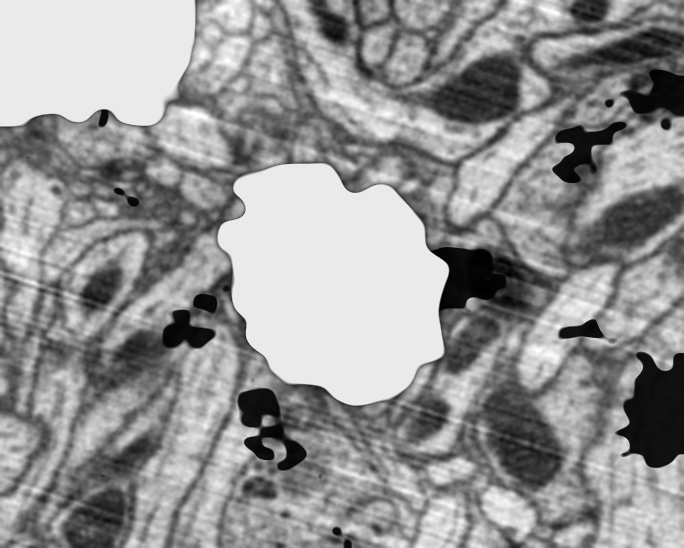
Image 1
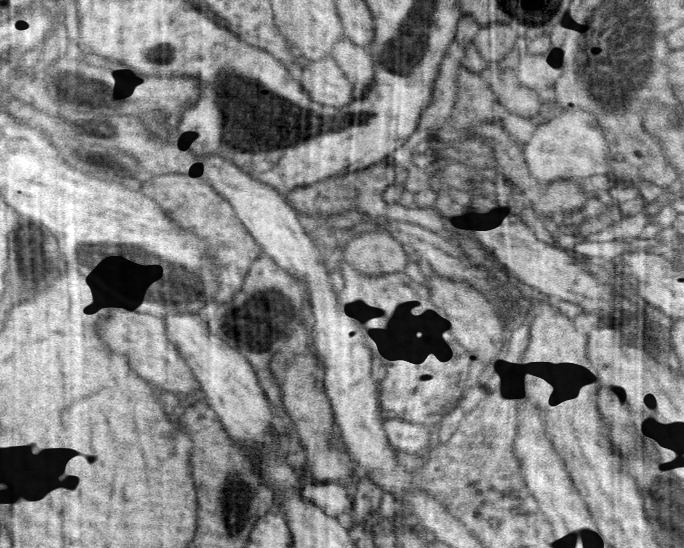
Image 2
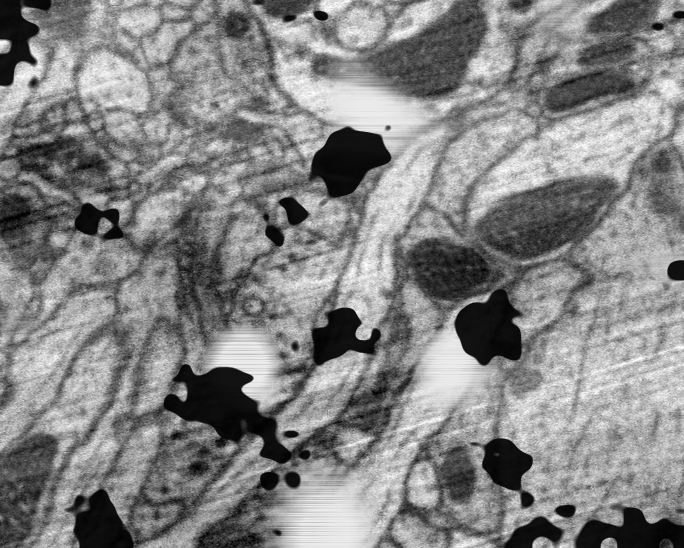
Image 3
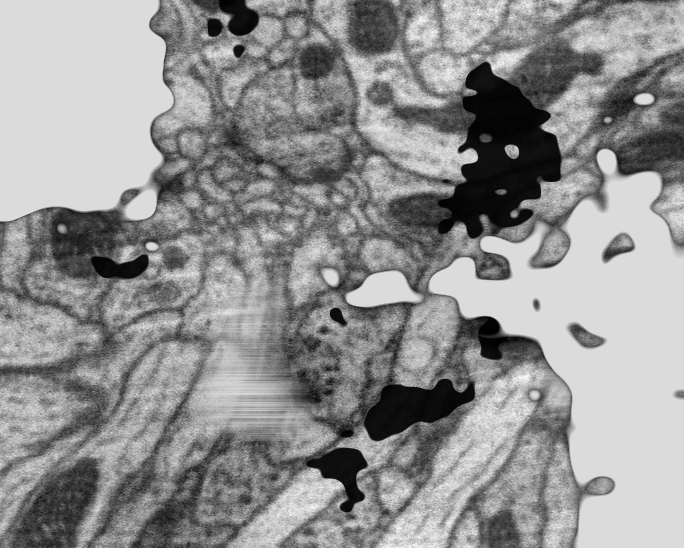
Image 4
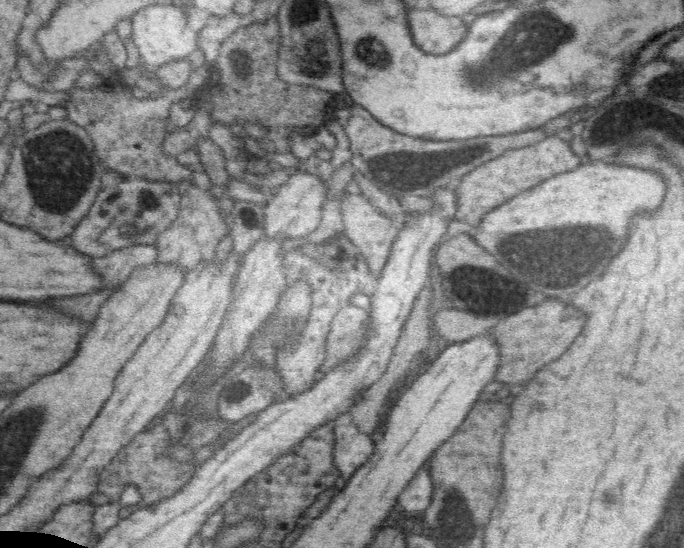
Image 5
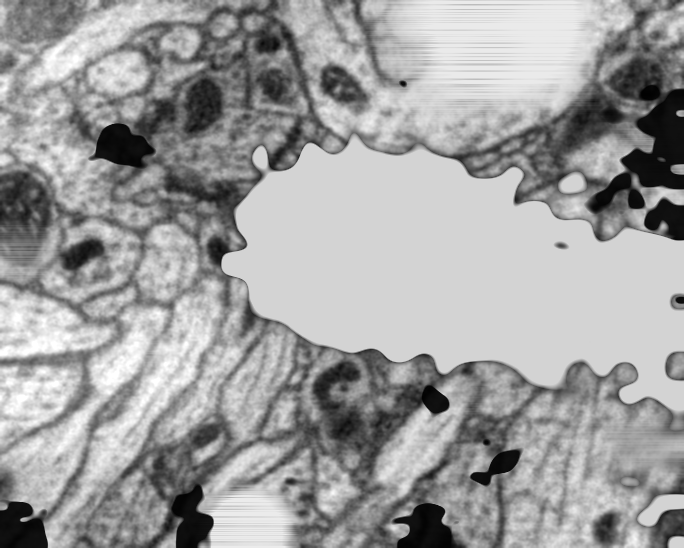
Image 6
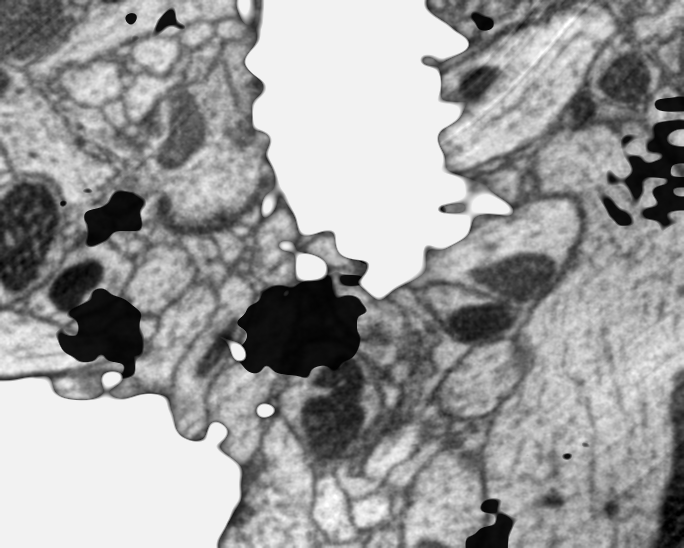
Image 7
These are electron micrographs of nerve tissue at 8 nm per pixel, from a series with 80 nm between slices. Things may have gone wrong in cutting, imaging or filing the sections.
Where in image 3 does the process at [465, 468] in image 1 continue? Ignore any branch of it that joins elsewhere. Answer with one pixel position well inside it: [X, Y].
[350, 443]

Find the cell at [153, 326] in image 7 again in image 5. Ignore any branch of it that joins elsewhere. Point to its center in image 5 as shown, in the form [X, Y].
[33, 437]

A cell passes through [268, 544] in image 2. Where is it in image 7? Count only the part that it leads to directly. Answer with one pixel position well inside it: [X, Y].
[368, 512]

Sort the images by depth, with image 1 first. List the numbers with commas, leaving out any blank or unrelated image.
1, 2, 3, 4, 5, 6, 7

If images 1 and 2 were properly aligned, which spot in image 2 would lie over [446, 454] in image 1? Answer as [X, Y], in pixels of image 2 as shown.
[318, 485]

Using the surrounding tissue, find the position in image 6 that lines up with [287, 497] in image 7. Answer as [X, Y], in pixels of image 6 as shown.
[283, 488]

